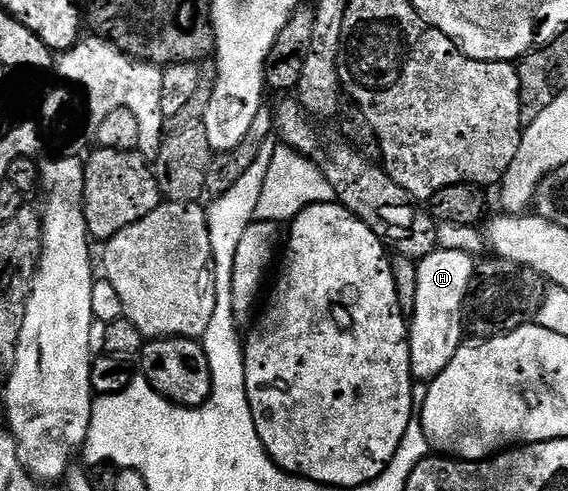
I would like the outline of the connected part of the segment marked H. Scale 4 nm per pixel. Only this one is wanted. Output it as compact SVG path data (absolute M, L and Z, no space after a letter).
M440 248L417 262L419 293L415 296L415 312L409 328L409 351L414 379L431 380L451 364L451 356L463 345L463 311L465 293L473 279L474 255Z

